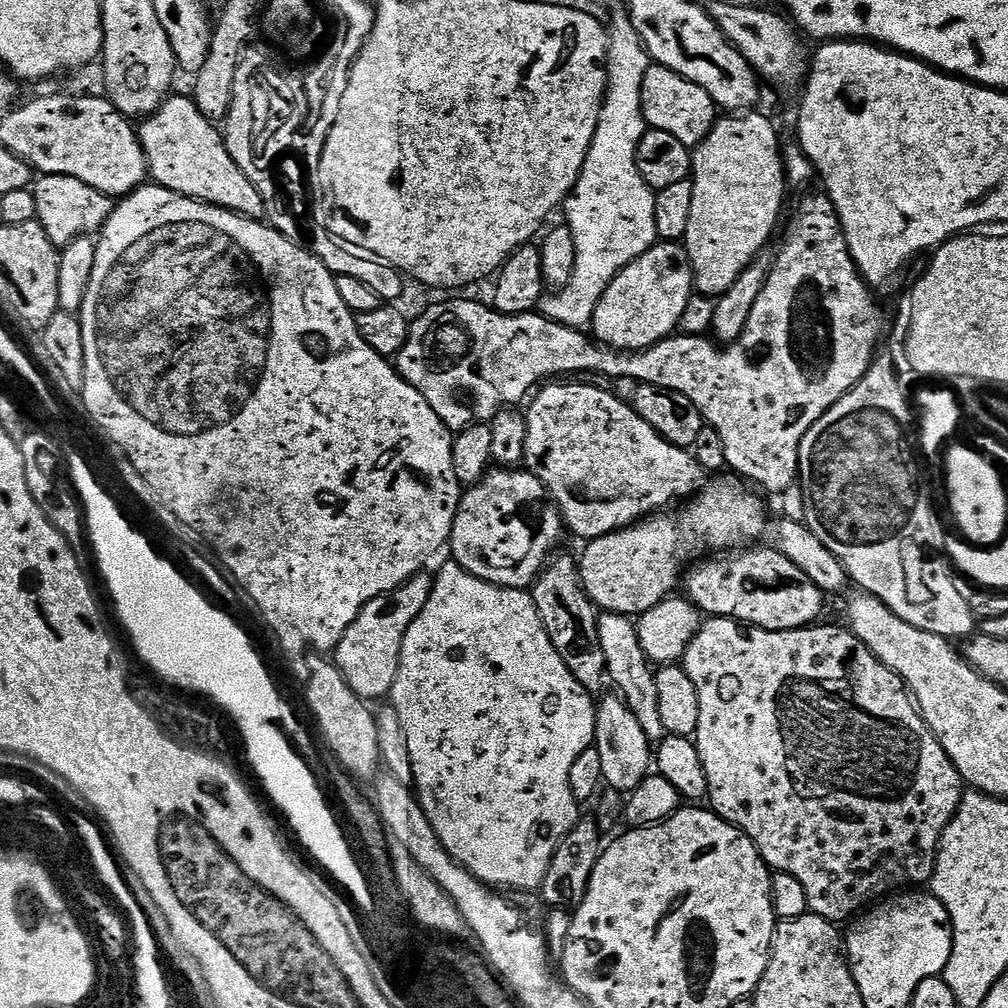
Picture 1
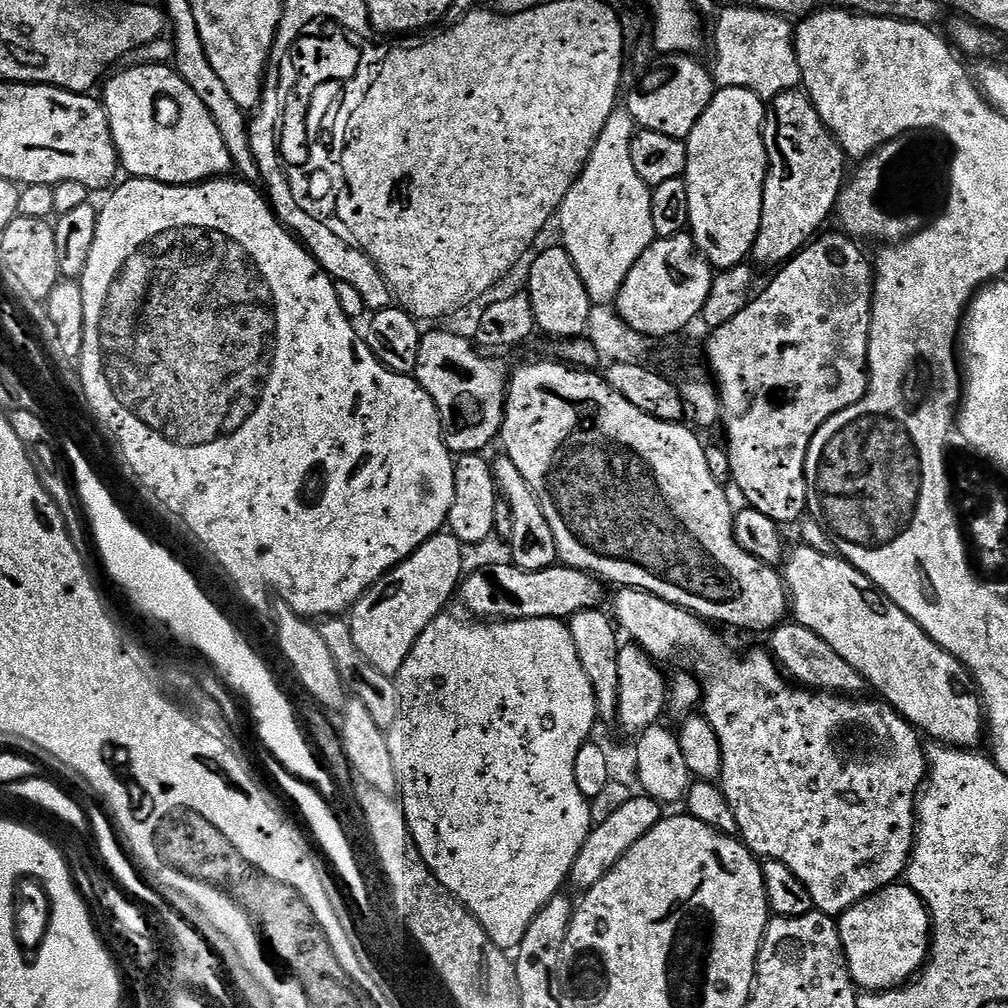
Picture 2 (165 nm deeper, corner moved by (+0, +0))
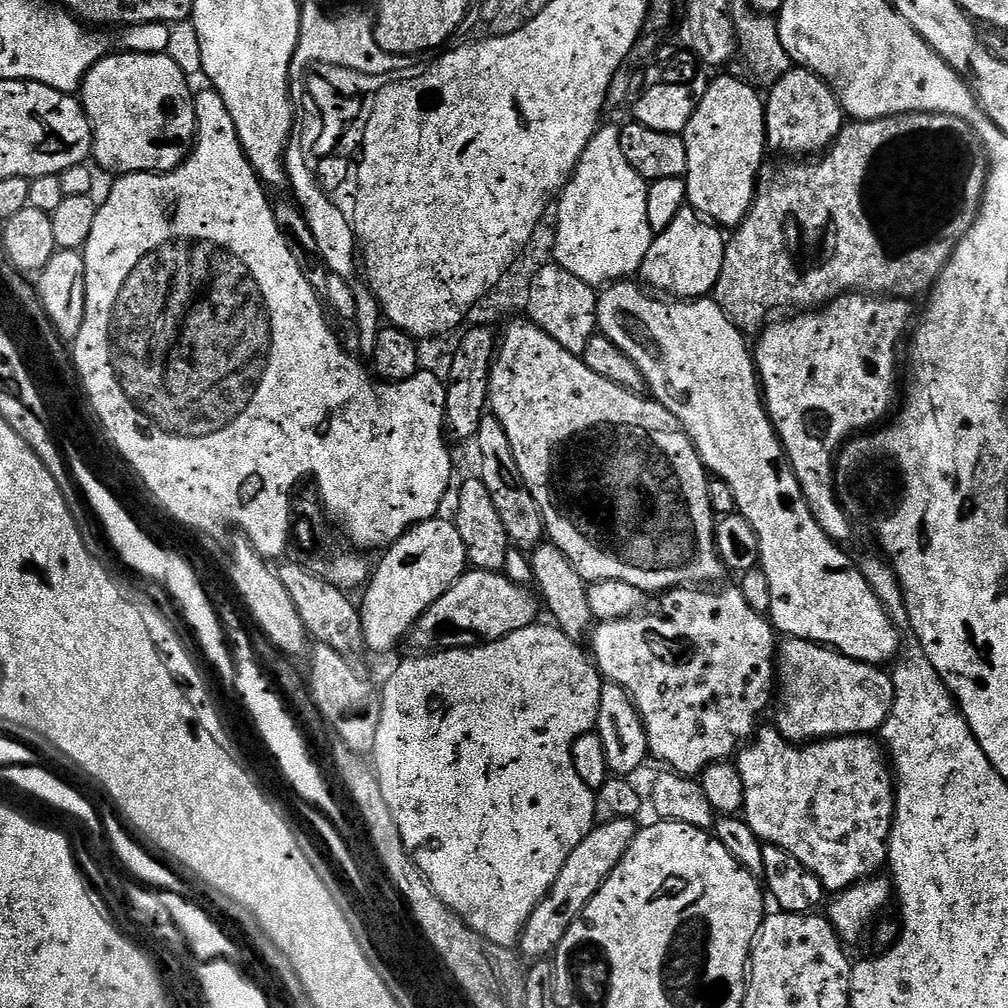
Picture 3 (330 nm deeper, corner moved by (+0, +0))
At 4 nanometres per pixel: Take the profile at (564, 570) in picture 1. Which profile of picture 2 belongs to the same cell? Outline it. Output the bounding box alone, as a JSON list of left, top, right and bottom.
[491,454,558,572]

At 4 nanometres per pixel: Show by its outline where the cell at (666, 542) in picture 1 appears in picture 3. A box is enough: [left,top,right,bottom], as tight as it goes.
[410,571,538,654]

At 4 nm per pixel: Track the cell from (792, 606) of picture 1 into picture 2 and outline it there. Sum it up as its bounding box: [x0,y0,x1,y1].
[502,360,790,633]

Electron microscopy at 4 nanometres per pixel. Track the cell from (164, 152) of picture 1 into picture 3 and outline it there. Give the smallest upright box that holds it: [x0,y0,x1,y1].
[78,51,196,174]

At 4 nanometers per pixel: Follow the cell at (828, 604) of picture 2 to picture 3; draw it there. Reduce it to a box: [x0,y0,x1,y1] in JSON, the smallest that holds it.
[597,278,902,666]

